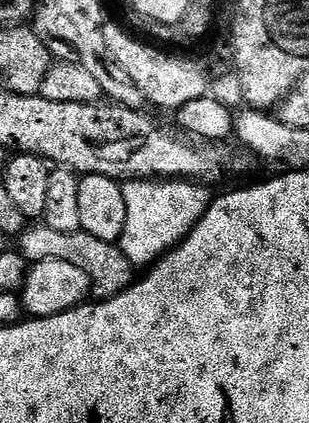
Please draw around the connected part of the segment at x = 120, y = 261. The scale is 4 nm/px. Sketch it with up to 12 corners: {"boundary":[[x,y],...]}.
{"boundary":[[35,224],[17,249],[28,263],[65,260],[94,297],[128,290],[136,267],[116,243]]}

